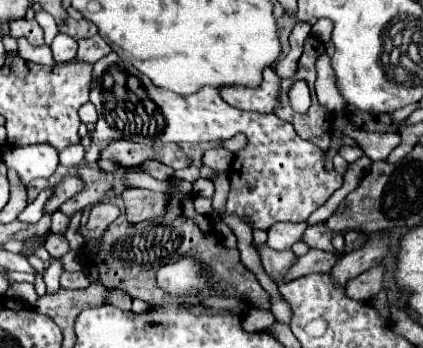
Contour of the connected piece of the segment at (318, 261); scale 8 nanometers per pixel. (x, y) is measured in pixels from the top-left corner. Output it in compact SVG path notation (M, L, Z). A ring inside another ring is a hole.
M309 249L309 253L299 257L295 267L289 269L287 281L303 277L303 275L309 275L309 273L331 273L331 269L335 267L339 257L343 257L343 255L325 253L325 251L319 251L319 249Z

